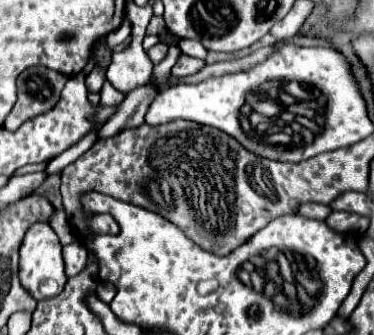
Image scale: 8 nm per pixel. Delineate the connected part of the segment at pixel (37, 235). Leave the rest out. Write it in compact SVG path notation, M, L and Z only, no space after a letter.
M34 223L26 231L26 237L20 247L20 283L22 283L22 287L28 289L28 293L36 301L42 301L46 297L60 295L66 281L68 281L68 277L64 271L62 245L60 245L56 233L52 231L52 227L48 223Z

